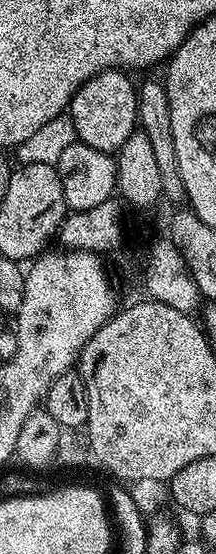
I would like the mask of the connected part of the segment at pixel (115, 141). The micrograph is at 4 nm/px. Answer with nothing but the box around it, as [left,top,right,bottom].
[67,70,138,154]

